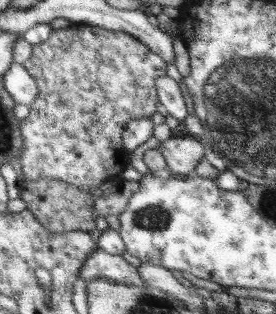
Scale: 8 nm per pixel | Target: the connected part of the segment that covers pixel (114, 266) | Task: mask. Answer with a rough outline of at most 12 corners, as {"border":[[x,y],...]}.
{"border":[[100,247],[84,263],[81,278],[108,278],[147,287],[137,267]]}

